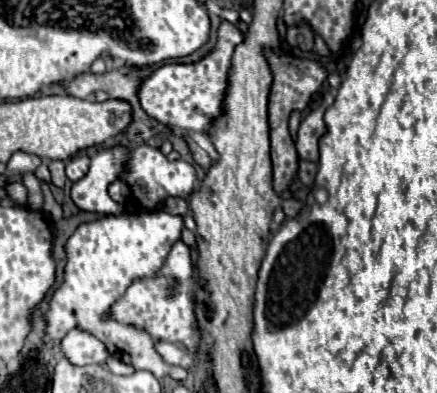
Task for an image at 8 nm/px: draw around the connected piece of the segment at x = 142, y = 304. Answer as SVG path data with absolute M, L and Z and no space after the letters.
M174 244L158 274L152 278L134 280L134 284L130 284L124 296L110 306L106 316L120 324L148 332L154 340L156 352L166 364L192 368L196 364L196 352L200 344L200 330L196 326L194 316L194 288L196 276L190 248L186 244Z

